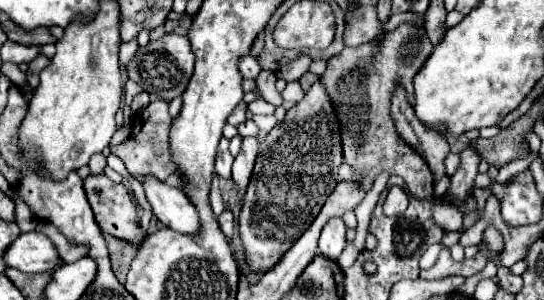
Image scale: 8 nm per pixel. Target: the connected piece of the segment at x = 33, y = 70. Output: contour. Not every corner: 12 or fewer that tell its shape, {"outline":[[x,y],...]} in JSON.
{"outline":[[44,55],[28,63],[26,77],[32,89],[38,87],[38,75],[50,59]]}

